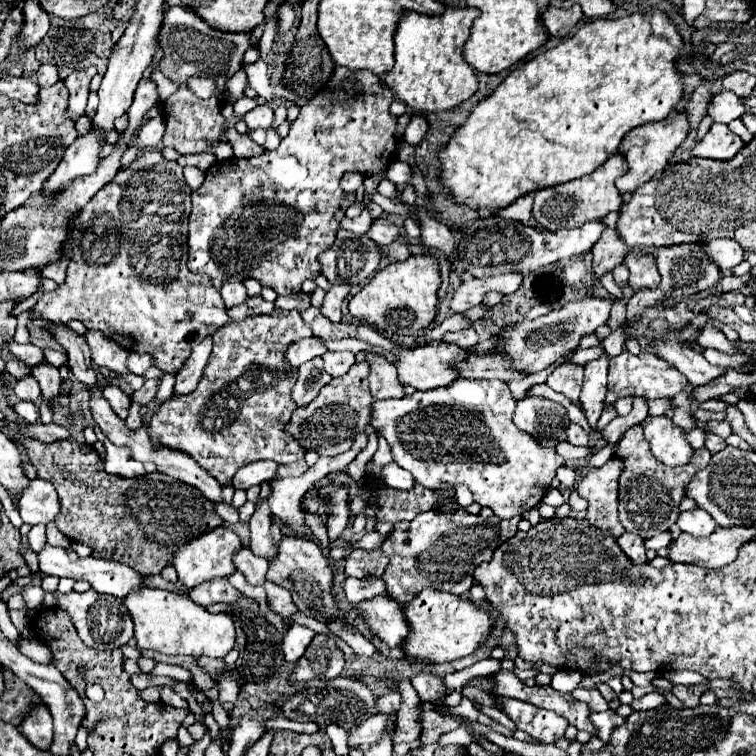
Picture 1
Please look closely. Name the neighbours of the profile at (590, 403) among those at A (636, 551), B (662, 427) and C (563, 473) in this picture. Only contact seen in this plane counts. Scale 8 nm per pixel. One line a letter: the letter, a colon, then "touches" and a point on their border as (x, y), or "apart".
A: apart
B: apart
C: apart

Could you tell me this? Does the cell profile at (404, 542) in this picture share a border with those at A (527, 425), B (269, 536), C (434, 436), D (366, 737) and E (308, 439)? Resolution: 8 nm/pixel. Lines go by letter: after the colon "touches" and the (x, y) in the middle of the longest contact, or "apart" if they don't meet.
A: apart
B: apart
C: touches (508, 517)
D: apart
E: apart

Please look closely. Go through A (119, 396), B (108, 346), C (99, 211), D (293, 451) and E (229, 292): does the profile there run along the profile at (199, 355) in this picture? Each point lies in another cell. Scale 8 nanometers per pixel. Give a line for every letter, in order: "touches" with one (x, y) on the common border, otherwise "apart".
A: apart
B: apart
C: touches (190, 353)
D: touches (202, 371)
E: apart

